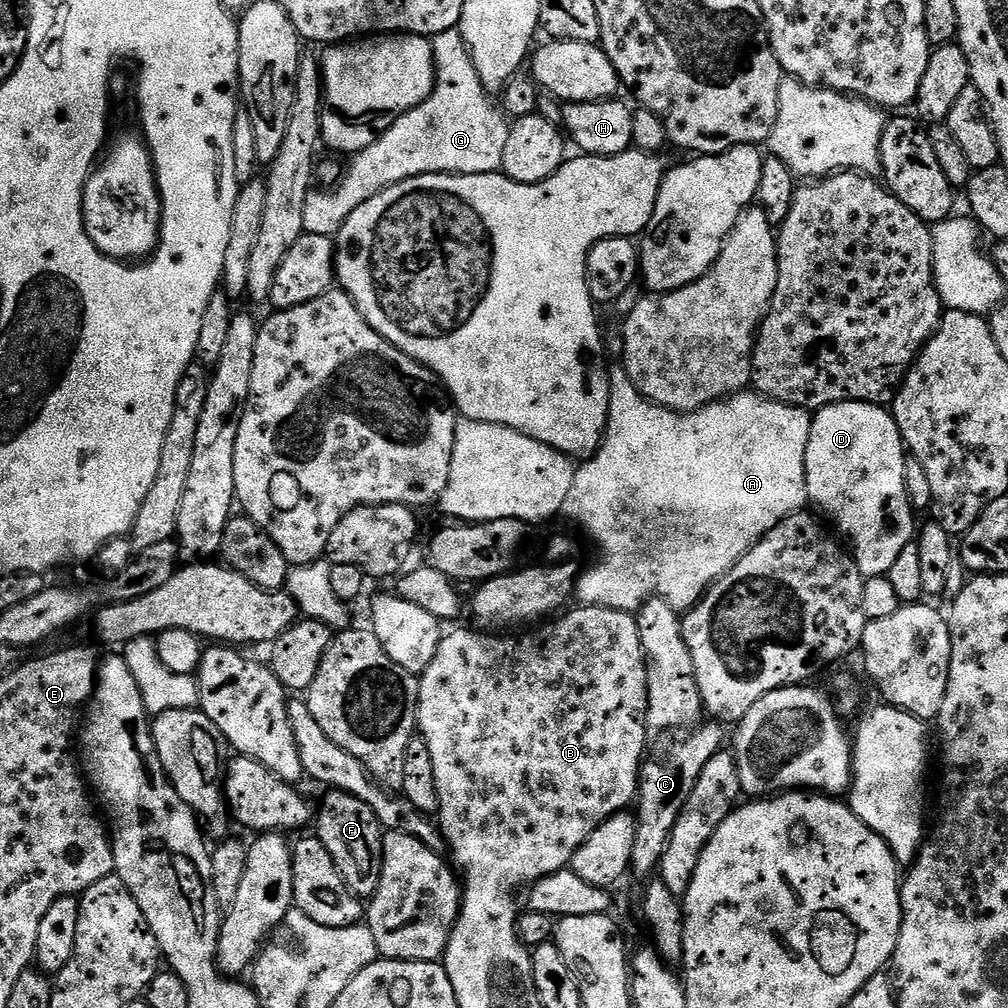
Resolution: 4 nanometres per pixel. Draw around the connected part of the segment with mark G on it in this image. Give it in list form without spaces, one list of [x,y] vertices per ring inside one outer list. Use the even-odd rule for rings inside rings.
[[[451,28],[431,37],[431,42],[436,63],[436,85],[433,86],[432,93],[417,108],[398,117],[374,143],[366,146],[366,150],[355,153],[351,157],[352,165],[343,169],[339,184],[331,190],[320,190],[324,192],[313,190],[306,194],[306,206],[302,213],[305,232],[335,237],[346,222],[346,218],[350,218],[350,214],[354,214],[358,206],[370,202],[370,198],[374,198],[382,190],[415,176],[426,174],[473,176],[500,172],[503,169],[502,154],[506,151],[510,124],[505,113],[497,105],[497,109],[492,105],[493,97],[485,90],[482,78],[478,78],[478,70],[474,68],[472,55],[464,44],[462,34],[456,28]]]

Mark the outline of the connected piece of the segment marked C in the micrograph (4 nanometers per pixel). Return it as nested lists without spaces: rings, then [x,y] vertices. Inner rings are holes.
[[[716,722],[708,723],[712,724],[701,723],[695,731],[685,735],[688,737],[665,760],[649,759],[641,767],[640,786],[634,801],[636,838],[632,855],[633,873],[648,878],[659,869],[670,842],[670,834],[674,834],[674,826],[678,823],[678,814],[682,814],[682,806],[686,806],[686,798],[690,798],[694,790],[694,782],[698,782],[698,774],[702,774],[702,766],[706,766],[706,762],[710,762],[710,758],[721,751],[724,732],[720,728],[723,727]]]

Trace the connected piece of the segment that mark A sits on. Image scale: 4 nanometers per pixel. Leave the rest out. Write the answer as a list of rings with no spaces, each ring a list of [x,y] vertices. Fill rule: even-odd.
[[[745,390],[736,393],[735,396],[726,400],[717,400],[714,404],[707,404],[704,408],[700,408],[697,412],[671,412],[668,408],[663,408],[658,406],[654,402],[650,402],[644,396],[637,395],[636,400],[631,400],[630,397],[624,396],[619,397],[618,402],[613,403],[612,410],[610,413],[610,419],[608,422],[608,429],[604,431],[604,440],[600,443],[600,448],[596,451],[594,456],[589,456],[583,461],[584,464],[575,469],[572,474],[572,485],[570,486],[570,494],[566,494],[566,502],[560,507],[560,516],[563,519],[568,519],[582,535],[588,536],[588,540],[592,543],[592,548],[596,551],[596,557],[592,560],[592,565],[588,569],[581,571],[579,573],[578,579],[575,584],[574,596],[575,599],[579,601],[581,605],[587,606],[589,608],[609,608],[610,610],[622,610],[623,612],[631,612],[633,614],[639,612],[640,608],[643,607],[644,603],[653,598],[659,598],[662,600],[668,600],[670,606],[674,606],[676,611],[683,614],[688,611],[689,608],[698,603],[702,597],[704,597],[705,592],[720,579],[724,573],[729,572],[733,566],[739,562],[744,555],[746,555],[749,550],[751,550],[752,545],[760,541],[768,531],[774,526],[778,526],[783,520],[788,516],[793,516],[795,512],[801,511],[809,503],[808,499],[808,487],[806,486],[806,466],[804,465],[804,459],[806,458],[806,446],[810,442],[810,430],[812,429],[812,416],[809,415],[805,409],[795,408],[789,404],[780,404],[776,400],[770,400],[766,396],[761,396],[752,390]]]

